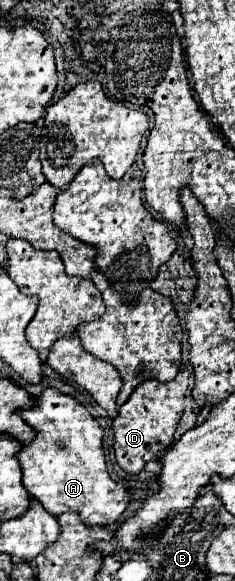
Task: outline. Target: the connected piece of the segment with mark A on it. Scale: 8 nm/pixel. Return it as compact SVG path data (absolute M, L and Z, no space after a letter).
M46 388L32 410L22 410L20 416L36 430L32 444L18 452L22 466L22 484L52 516L64 512L80 514L86 526L110 526L118 522L126 510L128 490L116 484L108 470L102 450L102 426L90 412L72 396Z

